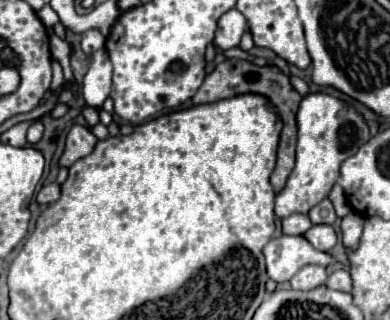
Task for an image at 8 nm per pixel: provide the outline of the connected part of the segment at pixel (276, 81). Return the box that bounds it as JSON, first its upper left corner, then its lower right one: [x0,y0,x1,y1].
[191,59,301,193]

